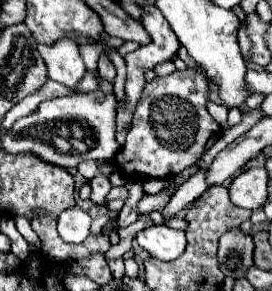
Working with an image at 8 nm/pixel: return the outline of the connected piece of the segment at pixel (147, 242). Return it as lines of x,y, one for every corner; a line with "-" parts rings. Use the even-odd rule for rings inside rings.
165,224
149,226
137,234
137,242
149,252
149,256
163,262
171,262
179,258
185,250
185,232
173,230

